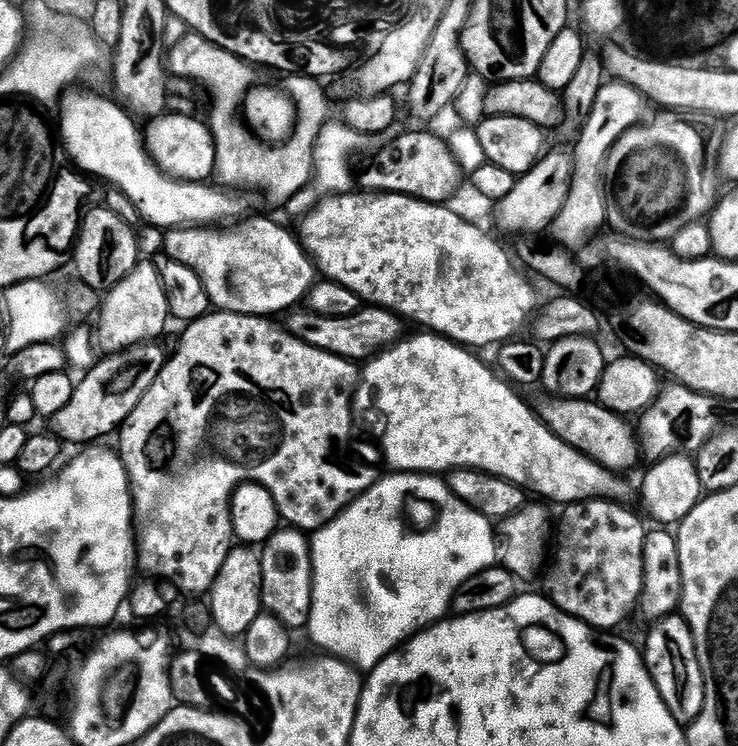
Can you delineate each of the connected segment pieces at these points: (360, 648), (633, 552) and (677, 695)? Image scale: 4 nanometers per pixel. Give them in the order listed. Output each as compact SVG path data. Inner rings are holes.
M388 474L385 478L377 479L376 483L372 485L368 491L363 492L360 496L356 497L351 504L348 505L344 511L338 513L336 517L325 526L325 528L320 529L319 532L315 533L311 537L310 543L312 545L312 613L308 619L308 626L306 629L307 635L312 635L312 640L321 648L321 653L327 654L329 657L348 661L351 667L357 670L371 670L377 668L380 665L381 660L385 660L390 653L397 651L405 642L412 639L417 632L422 632L426 628L432 627L433 624L445 619L449 615L450 609L452 607L452 595L458 590L458 586L462 586L462 582L466 582L474 574L478 574L482 570L493 567L498 560L498 536L494 531L493 521L487 520L482 514L478 514L470 506L466 506L466 502L459 500L452 492L452 489L448 487L447 483L443 479L437 478L432 474Z
M597 498L567 505L560 524L558 520L554 551L543 573L543 591L548 599L593 630L616 630L632 611L637 611L644 593L646 527L630 509L616 503L620 502Z
M683 615L661 616L653 624L656 625L649 630L648 641L642 644L644 663L647 664L648 673L652 675L658 694L662 694L672 717L682 726L690 725L706 708L704 695L708 688L704 685L705 665L701 664L698 658L692 631Z

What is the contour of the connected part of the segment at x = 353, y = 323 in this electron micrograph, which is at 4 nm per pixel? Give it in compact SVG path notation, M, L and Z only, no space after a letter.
M375 306L361 307L360 311L350 314L346 318L330 318L311 310L292 310L287 313L286 330L292 336L304 340L318 350L326 350L330 354L340 356L344 360L364 362L381 353L385 348L397 343L401 339L401 317L386 308Z

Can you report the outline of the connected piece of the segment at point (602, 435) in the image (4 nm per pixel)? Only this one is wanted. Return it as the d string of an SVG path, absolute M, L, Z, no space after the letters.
M548 398L548 401L538 408L538 412L544 425L558 438L562 438L562 442L574 446L574 450L586 454L594 462L612 469L617 474L624 474L627 468L635 466L636 459L641 459L642 444L636 441L636 436L628 425L631 423L617 412L603 408L595 399Z

